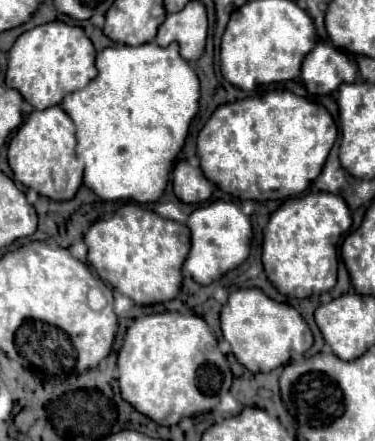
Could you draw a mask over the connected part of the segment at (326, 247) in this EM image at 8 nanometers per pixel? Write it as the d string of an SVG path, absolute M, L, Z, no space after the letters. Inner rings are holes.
M308 193L280 205L266 227L262 263L272 285L288 297L310 297L336 285L338 247L352 225L350 209L340 195Z

